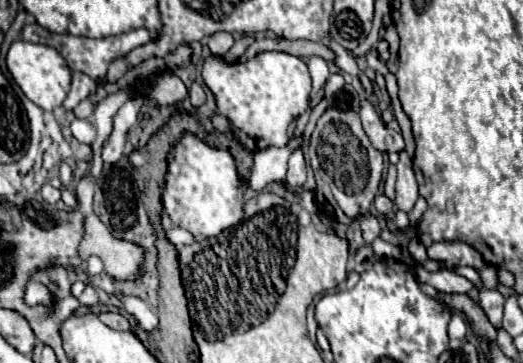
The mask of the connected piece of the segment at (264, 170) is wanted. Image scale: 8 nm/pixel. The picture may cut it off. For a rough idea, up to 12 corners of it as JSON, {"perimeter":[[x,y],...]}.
{"perimeter":[[301,138],[285,148],[255,152],[249,186],[263,190],[285,184],[287,158]]}

